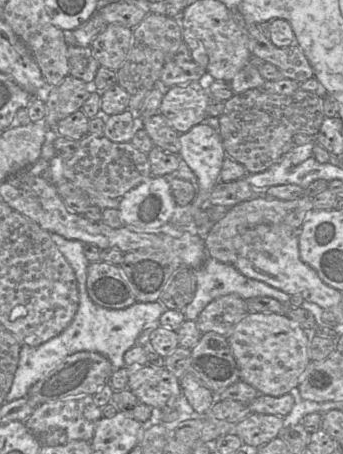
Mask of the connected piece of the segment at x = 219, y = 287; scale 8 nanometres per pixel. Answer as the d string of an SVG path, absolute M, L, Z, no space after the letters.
M208 255L200 268L191 270L196 278L197 289L193 300L183 310L185 320L195 322L211 301L230 294L236 294L244 300L263 296L274 298L281 303L290 303L289 297L291 296L288 293L271 287L262 281L246 277L234 265L222 263Z

